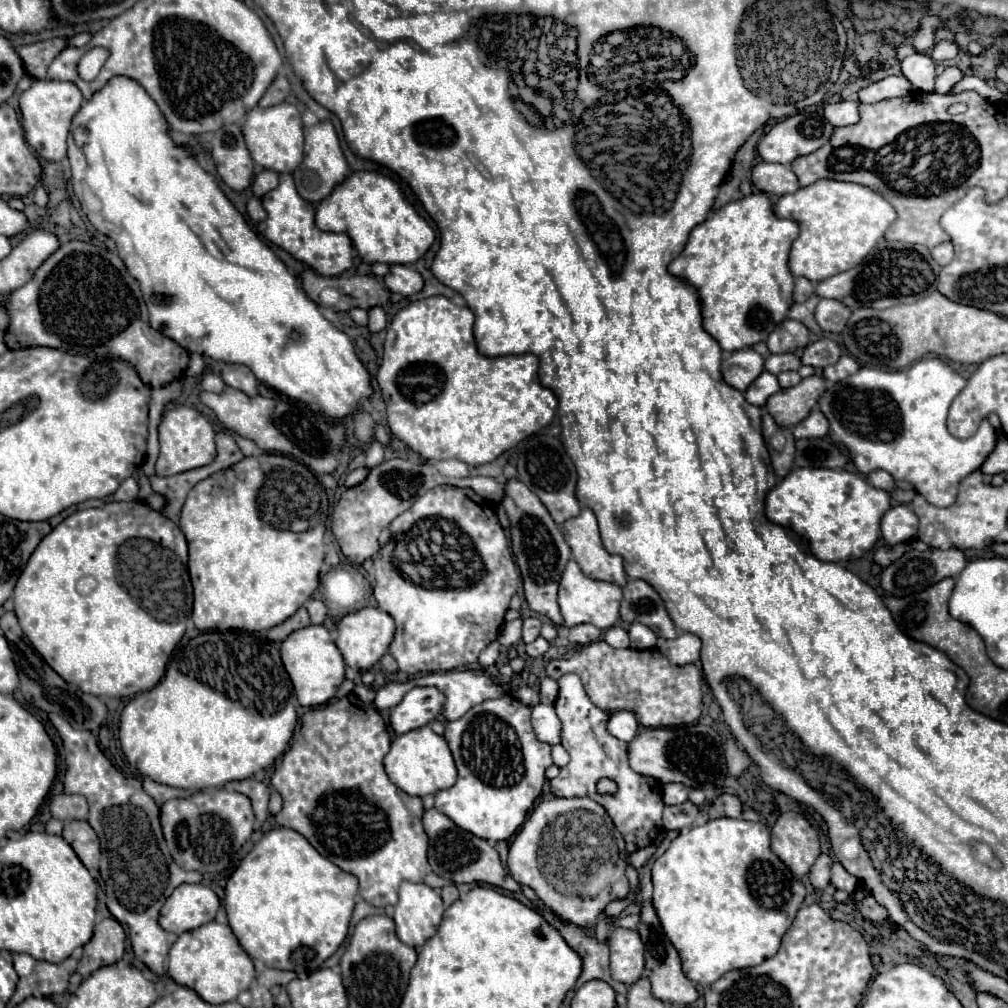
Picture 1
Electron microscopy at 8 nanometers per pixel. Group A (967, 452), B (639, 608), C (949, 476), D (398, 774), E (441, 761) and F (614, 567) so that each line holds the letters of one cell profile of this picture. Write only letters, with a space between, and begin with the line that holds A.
A C
B
D E
F

